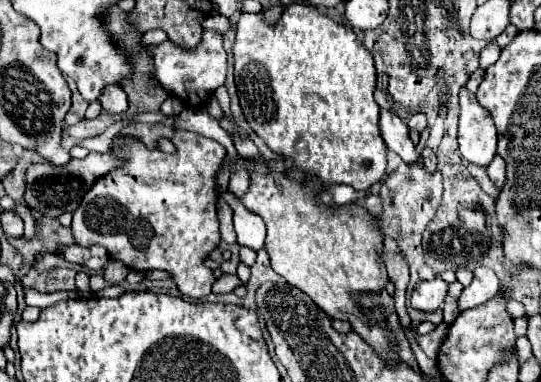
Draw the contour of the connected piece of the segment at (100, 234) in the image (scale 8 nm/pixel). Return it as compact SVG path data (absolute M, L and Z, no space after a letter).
M185 130L175 132L173 144L177 146L177 154L165 154L159 150L147 150L139 140L131 136L117 136L113 140L113 148L119 146L119 154L123 154L125 164L119 166L119 170L113 170L113 174L99 178L99 182L95 182L95 186L85 194L83 202L73 212L71 232L77 244L99 244L109 252L111 258L121 260L137 272L165 270L171 274L171 280L177 284L177 288L181 288L181 294L203 298L211 292L215 282L213 270L205 266L205 260L221 242L215 212L215 172L223 162L225 148L211 138Z

